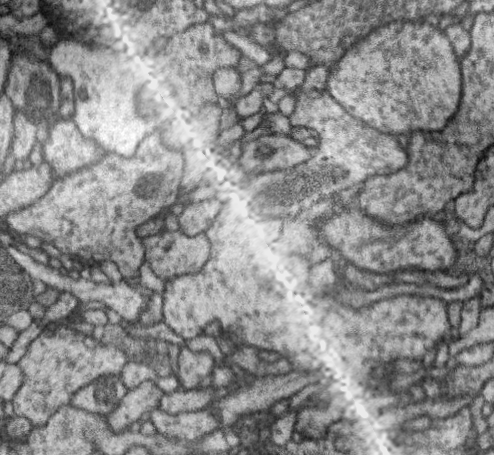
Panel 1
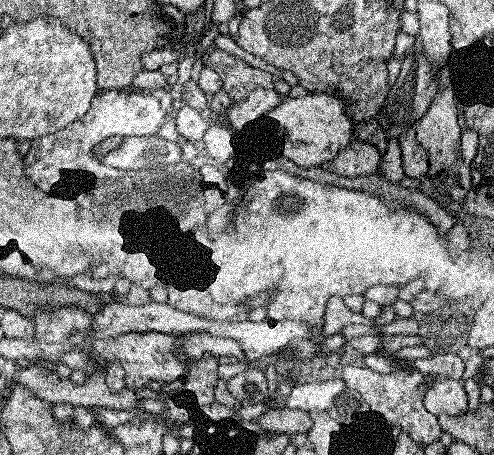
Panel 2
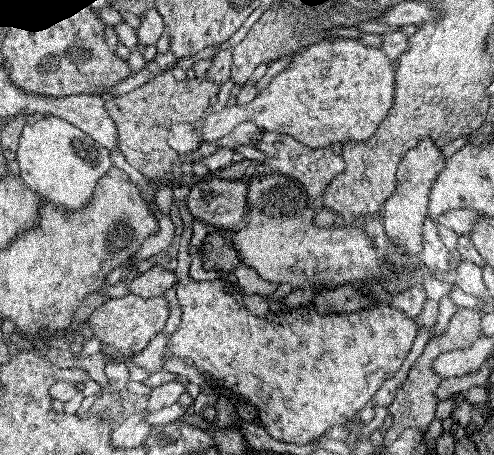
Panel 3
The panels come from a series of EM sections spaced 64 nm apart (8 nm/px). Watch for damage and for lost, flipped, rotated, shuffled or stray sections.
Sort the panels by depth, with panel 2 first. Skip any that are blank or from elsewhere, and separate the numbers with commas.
2, 1, 3

